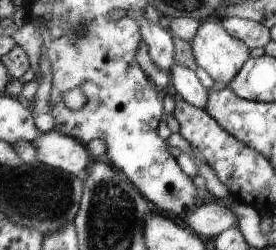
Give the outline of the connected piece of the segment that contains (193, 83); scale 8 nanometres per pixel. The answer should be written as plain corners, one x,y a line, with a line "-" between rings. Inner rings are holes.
173,61
172,67
168,69
170,76
170,87
174,93
178,93
183,101
190,105
198,106
204,110
208,100
208,89
200,83
196,71
184,65
178,65

